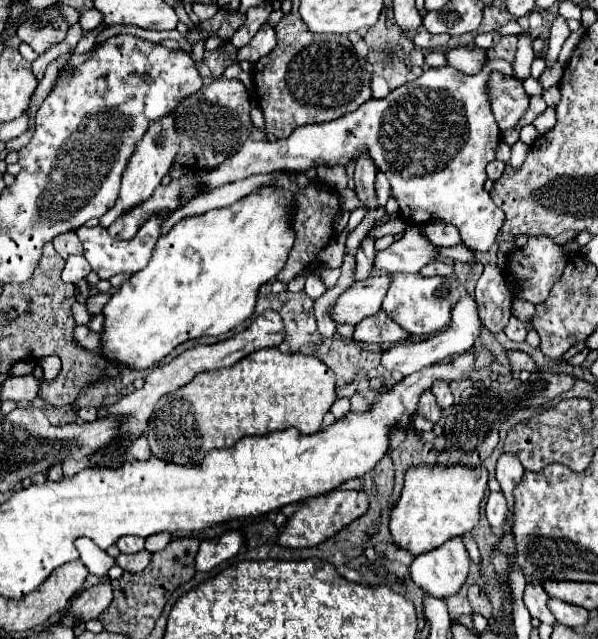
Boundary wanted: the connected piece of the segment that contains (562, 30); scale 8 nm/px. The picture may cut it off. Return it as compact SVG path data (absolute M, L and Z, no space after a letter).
M555 17L555 21L553 21L553 25L551 25L551 37L549 37L549 51L547 51L547 55L545 55L545 59L553 65L555 63L555 59L557 59L557 55L559 55L559 51L561 51L561 45L565 43L565 39L569 37L569 27L567 27L567 21L563 19L563 17Z

